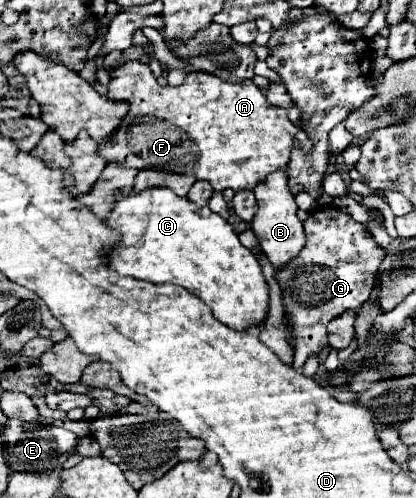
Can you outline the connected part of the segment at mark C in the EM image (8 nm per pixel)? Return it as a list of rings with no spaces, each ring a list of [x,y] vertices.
[[[151,187],[141,193],[113,193],[113,209],[107,217],[107,225],[121,235],[115,247],[105,251],[107,267],[119,275],[129,275],[135,279],[151,281],[151,283],[175,283],[185,287],[189,293],[197,295],[203,303],[207,303],[213,315],[229,325],[231,329],[249,329],[257,327],[269,311],[269,289],[267,281],[261,273],[261,265],[255,255],[241,245],[233,227],[209,207],[197,207],[187,197],[179,197],[169,187]]]

